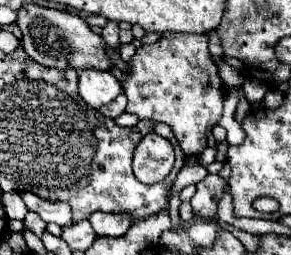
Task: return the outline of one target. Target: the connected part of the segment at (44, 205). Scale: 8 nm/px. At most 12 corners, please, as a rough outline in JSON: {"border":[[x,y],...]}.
{"border":[[25,191],[27,209],[47,223],[73,225],[73,213],[65,201],[47,201]]}

